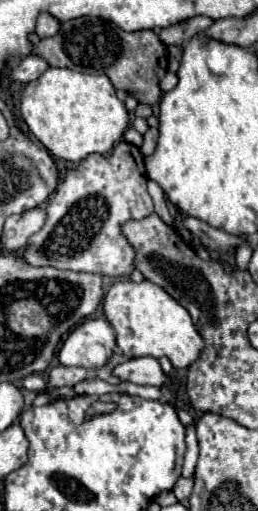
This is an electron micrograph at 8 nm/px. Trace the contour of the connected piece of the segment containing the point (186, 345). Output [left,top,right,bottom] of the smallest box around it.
[103,281,203,369]

